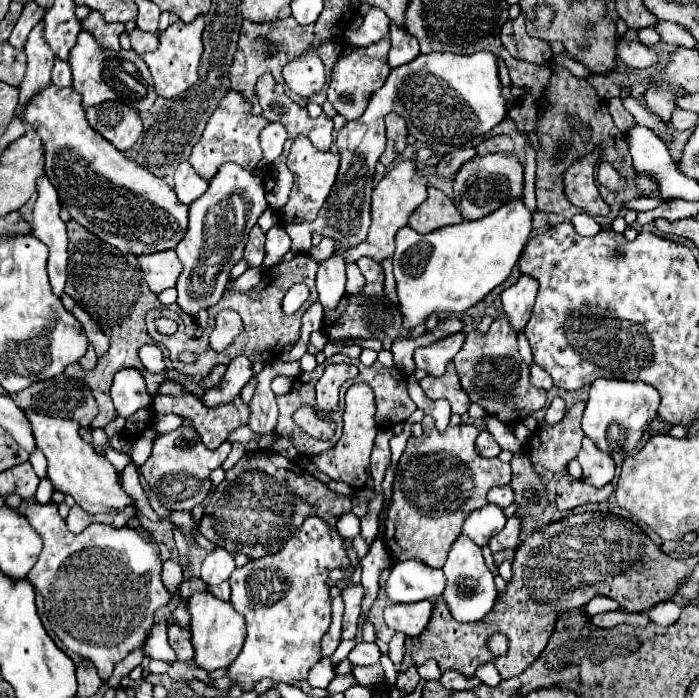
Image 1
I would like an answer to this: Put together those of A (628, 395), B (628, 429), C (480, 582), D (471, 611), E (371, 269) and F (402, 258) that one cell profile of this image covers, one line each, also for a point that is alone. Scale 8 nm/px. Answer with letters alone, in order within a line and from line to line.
A B
C D
E
F

